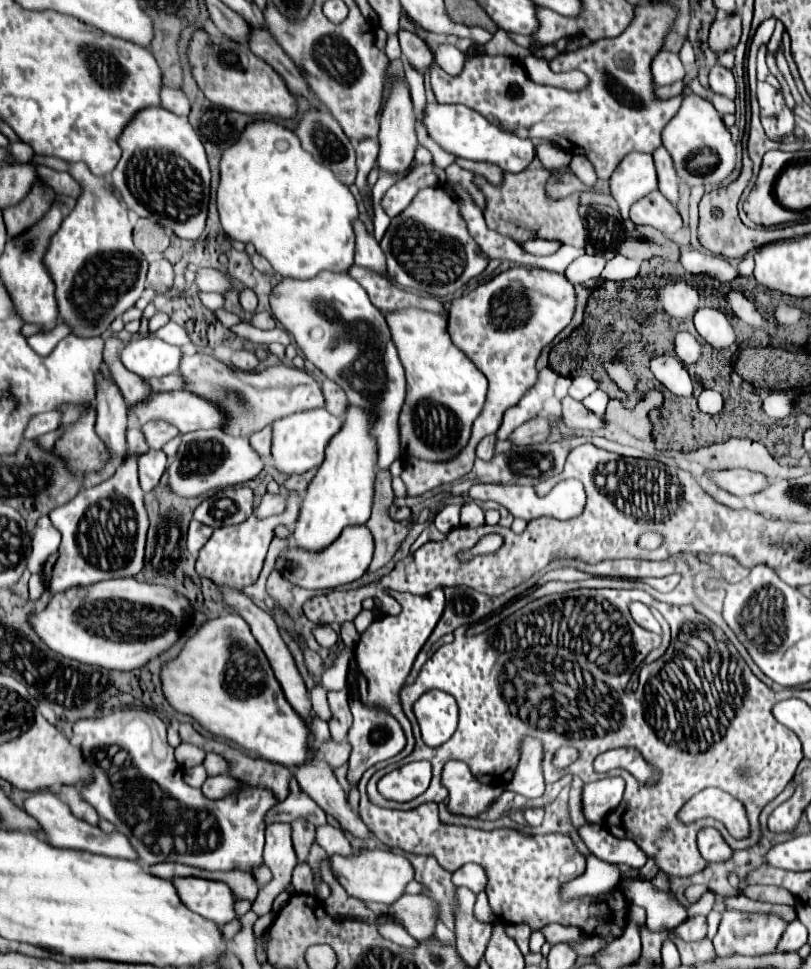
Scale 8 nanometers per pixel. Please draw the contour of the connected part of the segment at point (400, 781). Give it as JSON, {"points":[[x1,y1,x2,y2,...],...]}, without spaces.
{"points":[[414,761,386,773,378,781,378,791,392,801,410,801,422,795,430,781,430,763]]}

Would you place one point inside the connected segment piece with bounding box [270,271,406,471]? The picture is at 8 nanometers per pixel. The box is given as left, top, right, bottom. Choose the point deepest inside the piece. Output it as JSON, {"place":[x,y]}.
{"place":[331,319]}

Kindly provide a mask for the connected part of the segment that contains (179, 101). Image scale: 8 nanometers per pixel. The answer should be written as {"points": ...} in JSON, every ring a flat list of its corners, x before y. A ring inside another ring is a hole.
{"points":[[162,87,162,107,172,111,172,113,176,113,176,115,188,117,192,103,182,91,170,89,170,87]]}

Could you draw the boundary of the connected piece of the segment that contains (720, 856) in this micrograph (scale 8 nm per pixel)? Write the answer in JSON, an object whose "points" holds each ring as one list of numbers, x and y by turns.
{"points":[[704,827,698,833,698,849,706,861,726,861,732,855,730,845,714,827]]}

